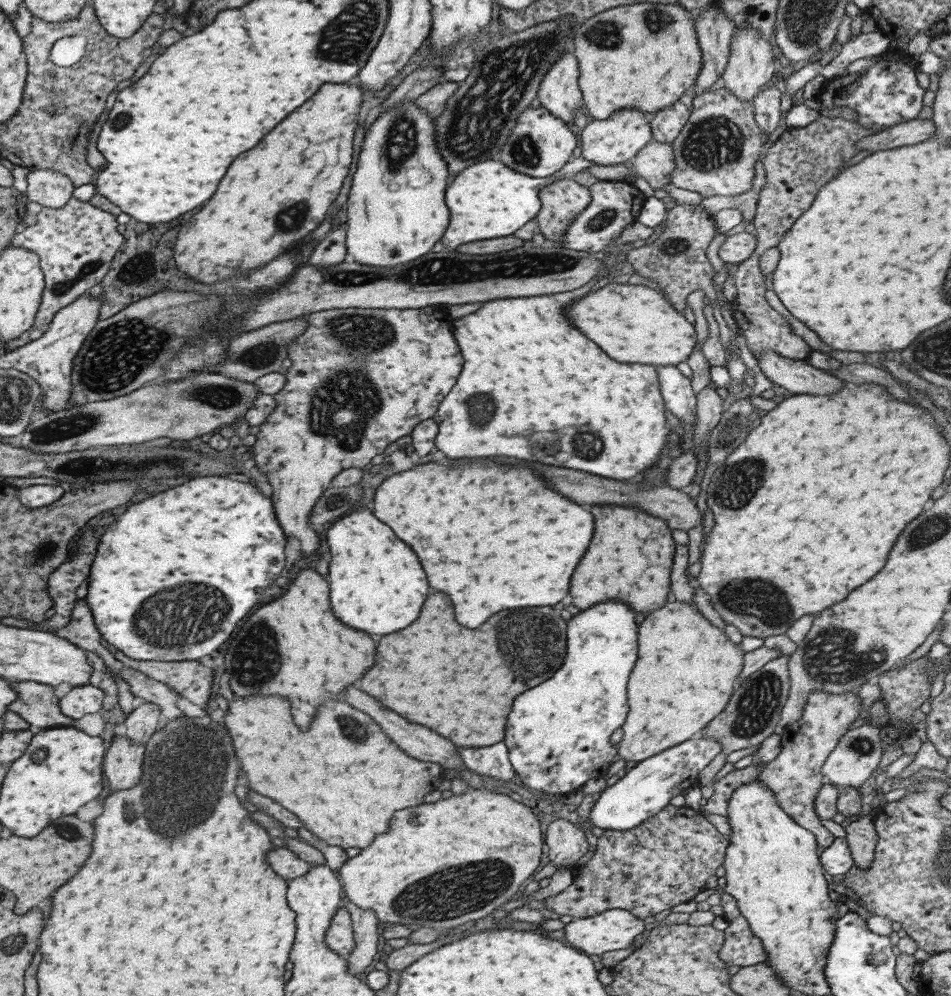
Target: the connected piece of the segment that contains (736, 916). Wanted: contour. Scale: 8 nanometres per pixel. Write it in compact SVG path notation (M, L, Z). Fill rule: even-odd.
M721 895L720 906L724 909L725 929L719 958L729 966L740 967L766 962L761 941L750 931L735 900L729 895Z

